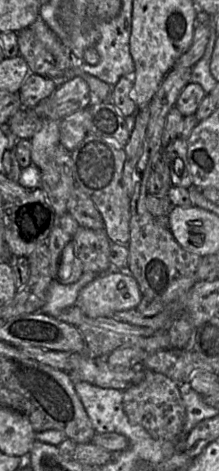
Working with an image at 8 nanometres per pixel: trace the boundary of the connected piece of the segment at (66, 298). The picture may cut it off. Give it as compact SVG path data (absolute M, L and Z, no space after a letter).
M111 266L106 273L96 273L96 272L84 272L83 275L80 277L80 279L72 284L61 284L57 280L53 280L51 284L49 285L48 291L47 291L47 297L44 305L42 306L41 310L39 312L45 313L47 315L50 315L55 318L59 318L60 314L68 309L69 307L72 307L76 304L76 300L78 298L79 292L90 282L92 282L94 279L100 277L100 274L107 274L107 273L114 273L114 272L122 272L122 273L130 273L129 268L126 269L118 269L117 267Z

